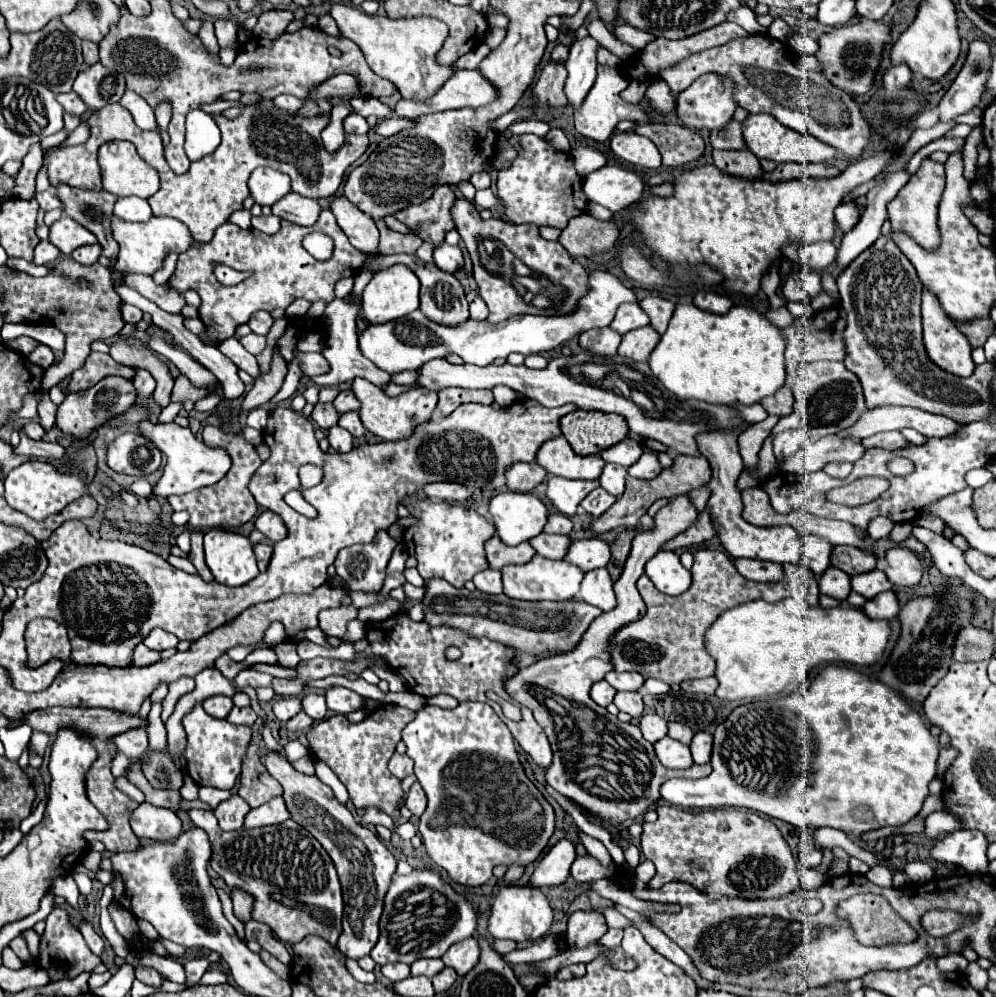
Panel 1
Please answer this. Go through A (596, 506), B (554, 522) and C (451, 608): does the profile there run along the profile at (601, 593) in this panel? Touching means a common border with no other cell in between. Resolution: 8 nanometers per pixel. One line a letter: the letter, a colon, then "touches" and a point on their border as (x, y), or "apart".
A: apart
B: apart
C: touches (591, 604)

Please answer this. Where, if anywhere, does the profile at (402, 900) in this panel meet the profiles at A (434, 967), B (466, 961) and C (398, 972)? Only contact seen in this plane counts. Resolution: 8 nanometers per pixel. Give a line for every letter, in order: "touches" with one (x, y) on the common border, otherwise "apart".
A: touches (425, 957)
B: touches (457, 942)
C: touches (397, 961)

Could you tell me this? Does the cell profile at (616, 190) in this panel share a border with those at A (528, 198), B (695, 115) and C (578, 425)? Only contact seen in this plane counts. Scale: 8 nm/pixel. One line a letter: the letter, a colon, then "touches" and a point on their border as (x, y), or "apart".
A: touches (584, 191)
B: apart
C: apart

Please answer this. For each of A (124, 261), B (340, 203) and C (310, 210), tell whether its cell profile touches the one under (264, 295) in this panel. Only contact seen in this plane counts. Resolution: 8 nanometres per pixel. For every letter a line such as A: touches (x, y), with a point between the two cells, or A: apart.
A: touches (186, 249)
B: touches (344, 233)
C: touches (301, 224)

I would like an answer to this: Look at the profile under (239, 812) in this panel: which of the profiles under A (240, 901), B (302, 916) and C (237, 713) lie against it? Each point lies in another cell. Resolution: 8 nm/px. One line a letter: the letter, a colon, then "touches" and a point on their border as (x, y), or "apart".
A: apart
B: touches (219, 824)
C: apart

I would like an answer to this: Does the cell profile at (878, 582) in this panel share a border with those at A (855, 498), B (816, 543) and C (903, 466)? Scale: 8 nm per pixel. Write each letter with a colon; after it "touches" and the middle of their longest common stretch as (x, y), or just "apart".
A: apart
B: apart
C: apart

